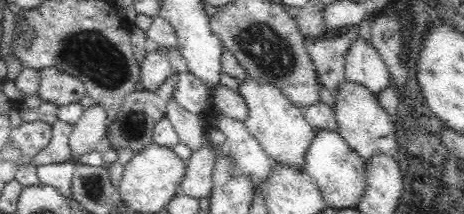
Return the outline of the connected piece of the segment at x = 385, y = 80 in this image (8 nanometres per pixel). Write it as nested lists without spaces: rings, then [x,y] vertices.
[[[360,34],[355,36],[344,58],[345,78],[367,88],[376,98],[390,85],[390,72],[376,48]]]

